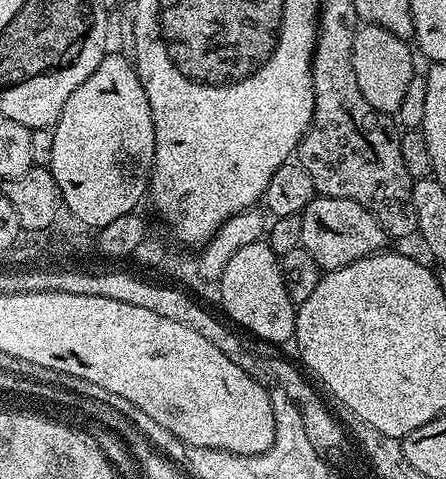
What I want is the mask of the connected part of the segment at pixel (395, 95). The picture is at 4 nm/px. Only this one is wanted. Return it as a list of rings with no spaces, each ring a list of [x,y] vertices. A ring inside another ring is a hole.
[[[372,23],[360,26],[355,32],[353,41],[353,73],[357,73],[357,85],[361,89],[361,97],[373,105],[373,109],[385,115],[394,116],[398,112],[401,100],[409,90],[409,81],[417,77],[415,59],[407,48],[407,39],[389,33],[389,29],[378,27]]]

